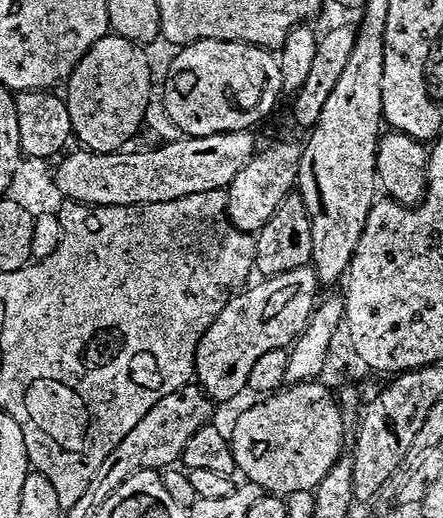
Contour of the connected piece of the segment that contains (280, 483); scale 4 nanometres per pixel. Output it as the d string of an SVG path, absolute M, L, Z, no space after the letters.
M305 380L302 384L290 383L288 386L282 386L276 392L266 395L258 404L253 404L250 408L245 408L233 420L233 429L228 429L227 439L229 449L233 452L233 462L236 471L242 472L244 479L250 484L258 484L266 493L269 494L286 494L285 492L306 492L312 493L316 489L317 484L327 474L327 470L333 468L334 464L338 463L341 452L341 443L345 440L345 420L341 417L343 411L342 405L339 403L338 397L333 396L327 389L317 380Z

